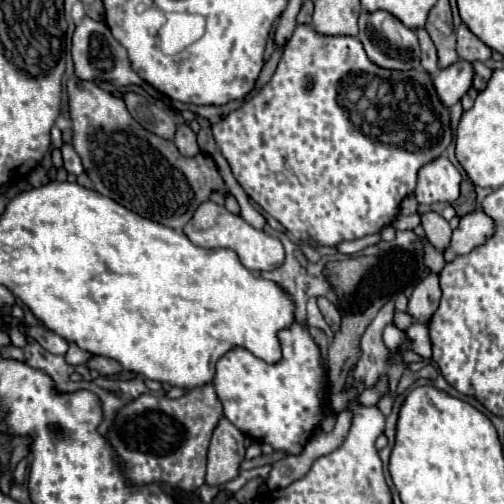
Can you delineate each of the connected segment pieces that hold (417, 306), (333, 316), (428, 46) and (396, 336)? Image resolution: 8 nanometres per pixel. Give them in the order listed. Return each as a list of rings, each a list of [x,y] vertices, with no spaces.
[[[429,274],[415,286],[409,298],[409,304],[407,304],[407,314],[413,316],[415,322],[427,322],[433,316],[433,312],[437,310],[439,298],[441,298],[439,276]]]
[[[317,298],[317,306],[319,306],[325,322],[331,326],[331,330],[337,332],[339,330],[339,324],[341,324],[341,316],[339,316],[335,304],[331,304],[327,298]]]
[[[423,28],[417,30],[417,36],[419,36],[419,44],[421,44],[421,66],[423,66],[423,70],[425,70],[429,76],[433,76],[433,74],[439,70],[435,44],[431,42],[431,38],[427,36],[427,32],[425,32]]]
[[[389,324],[387,328],[385,328],[385,332],[383,332],[383,342],[385,342],[385,346],[395,354],[395,350],[397,350],[397,346],[401,344],[405,340],[405,334],[401,332],[401,330],[397,330],[393,324]]]

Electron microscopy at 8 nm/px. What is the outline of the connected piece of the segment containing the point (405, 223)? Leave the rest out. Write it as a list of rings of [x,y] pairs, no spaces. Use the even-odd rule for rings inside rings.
[[[399,214],[399,216],[395,218],[395,222],[393,222],[393,226],[395,226],[397,230],[413,230],[413,228],[419,226],[419,224],[421,224],[419,214],[409,214],[409,216]]]

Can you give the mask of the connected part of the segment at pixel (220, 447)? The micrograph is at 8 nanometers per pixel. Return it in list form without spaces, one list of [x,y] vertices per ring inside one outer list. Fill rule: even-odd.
[[[221,418],[213,430],[207,454],[207,478],[211,486],[229,482],[237,476],[239,464],[245,458],[245,436],[227,420]]]

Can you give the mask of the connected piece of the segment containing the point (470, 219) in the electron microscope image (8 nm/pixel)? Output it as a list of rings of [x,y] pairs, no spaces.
[[[481,210],[471,212],[459,220],[459,226],[453,230],[449,246],[443,250],[447,262],[461,254],[469,254],[475,246],[483,244],[493,234],[493,220]]]

